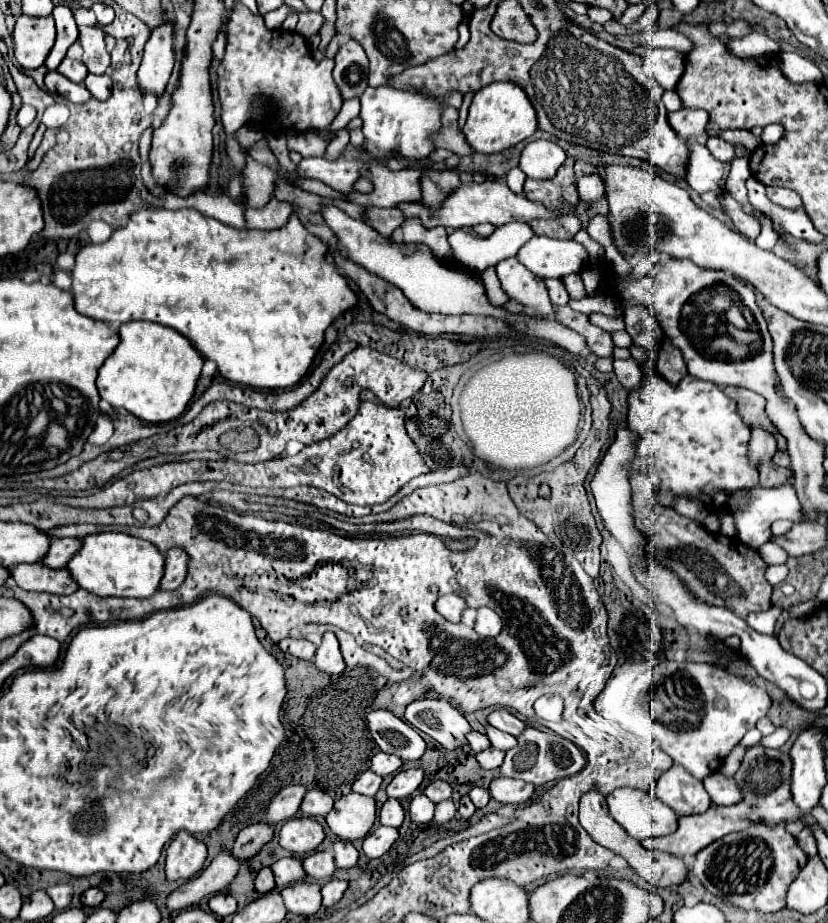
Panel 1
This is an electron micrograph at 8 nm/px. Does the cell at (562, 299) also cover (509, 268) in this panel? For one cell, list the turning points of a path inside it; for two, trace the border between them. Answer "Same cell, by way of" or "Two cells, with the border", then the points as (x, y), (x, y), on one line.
Two cells, with the border (542, 279), (542, 281), (544, 281), (545, 283), (546, 289), (548, 290), (550, 301), (552, 302), (552, 305), (554, 307)

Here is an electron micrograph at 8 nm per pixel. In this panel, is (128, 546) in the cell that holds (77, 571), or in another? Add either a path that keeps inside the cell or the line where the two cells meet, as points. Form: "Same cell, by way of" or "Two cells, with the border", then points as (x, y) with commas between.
Same cell, by way of (89, 555), (116, 547)

